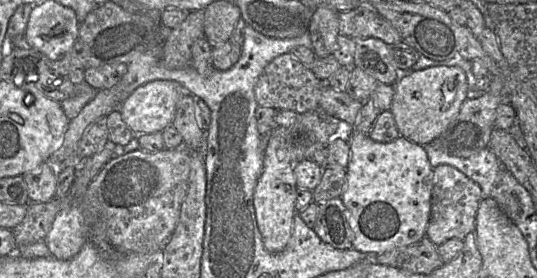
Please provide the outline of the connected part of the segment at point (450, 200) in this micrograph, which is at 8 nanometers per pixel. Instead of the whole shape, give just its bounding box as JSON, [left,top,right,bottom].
[426,165,483,246]

